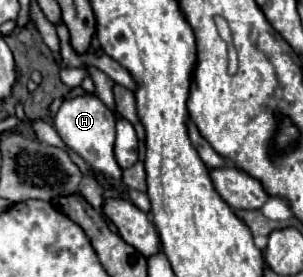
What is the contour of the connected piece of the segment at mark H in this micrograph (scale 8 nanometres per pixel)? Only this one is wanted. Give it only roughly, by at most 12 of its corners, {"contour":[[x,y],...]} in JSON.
{"contour":[[97,95],[65,97],[63,143],[95,171],[121,179],[115,117]]}

